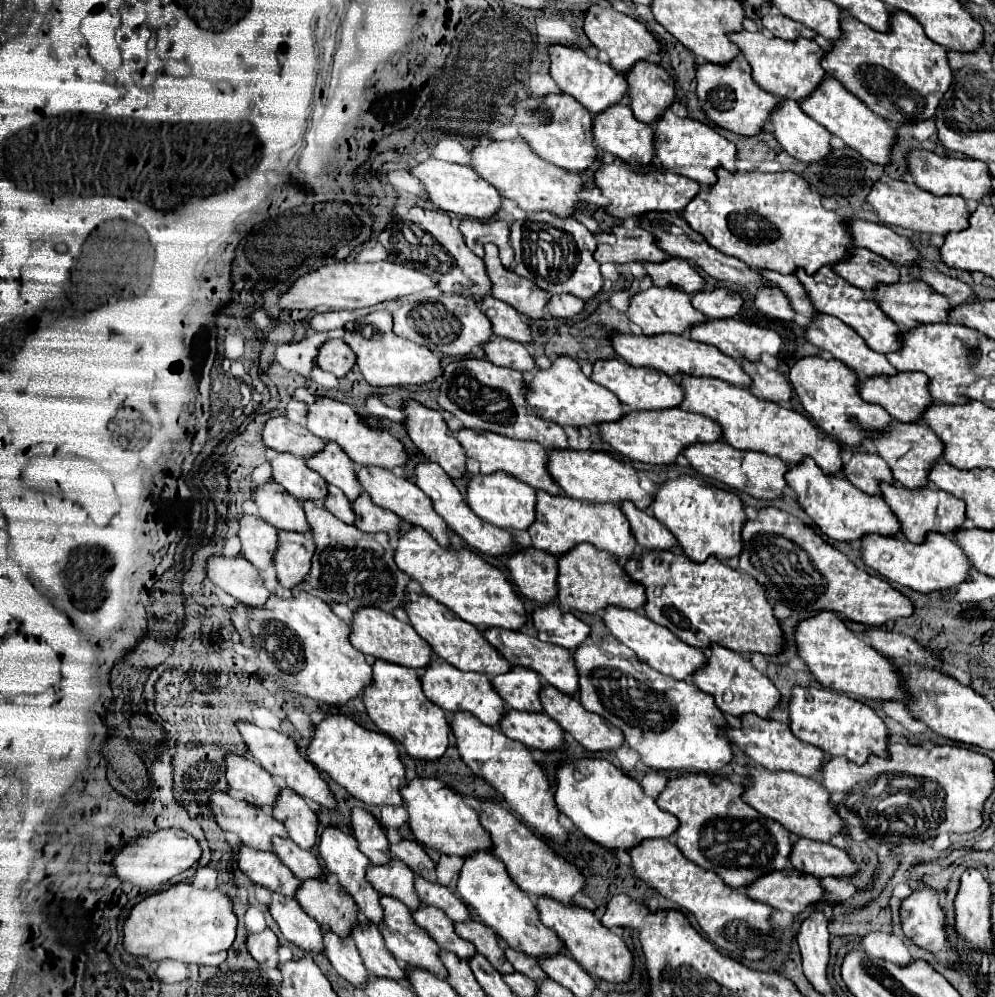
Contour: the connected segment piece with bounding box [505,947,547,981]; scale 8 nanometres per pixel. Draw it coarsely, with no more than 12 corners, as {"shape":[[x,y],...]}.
{"shape":[[505,947],[515,971],[541,981],[547,977],[535,957]]}

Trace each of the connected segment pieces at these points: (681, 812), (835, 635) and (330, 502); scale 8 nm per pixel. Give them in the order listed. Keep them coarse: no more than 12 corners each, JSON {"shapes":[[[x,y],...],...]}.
{"shapes":[[[689,773],[657,799],[673,841],[729,887],[785,869],[791,833],[741,783]],[[819,611],[795,645],[815,681],[905,699],[893,661]],[[329,485],[325,509],[345,523],[355,521],[349,499]]]}

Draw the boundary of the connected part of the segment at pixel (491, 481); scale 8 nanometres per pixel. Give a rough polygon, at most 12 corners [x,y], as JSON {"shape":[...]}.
{"shape":[[507,473],[473,475],[467,505],[501,529],[535,521],[535,489]]}

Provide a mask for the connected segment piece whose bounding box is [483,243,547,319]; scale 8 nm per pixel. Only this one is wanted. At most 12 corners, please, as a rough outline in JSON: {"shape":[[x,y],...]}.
{"shape":[[485,245],[491,295],[519,313],[547,317],[547,293],[501,265],[497,245]]}

